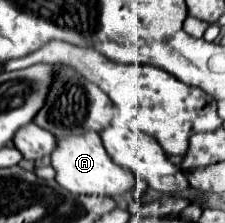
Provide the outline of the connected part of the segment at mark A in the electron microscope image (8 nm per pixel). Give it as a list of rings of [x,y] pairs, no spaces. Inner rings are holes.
[[[85,132],[83,136],[71,136],[59,140],[59,148],[51,154],[51,166],[55,168],[55,180],[71,194],[85,194],[85,196],[109,196],[113,200],[121,200],[125,194],[139,188],[137,176],[127,172],[125,168],[117,166],[111,156],[107,154],[101,138],[97,132]]]

